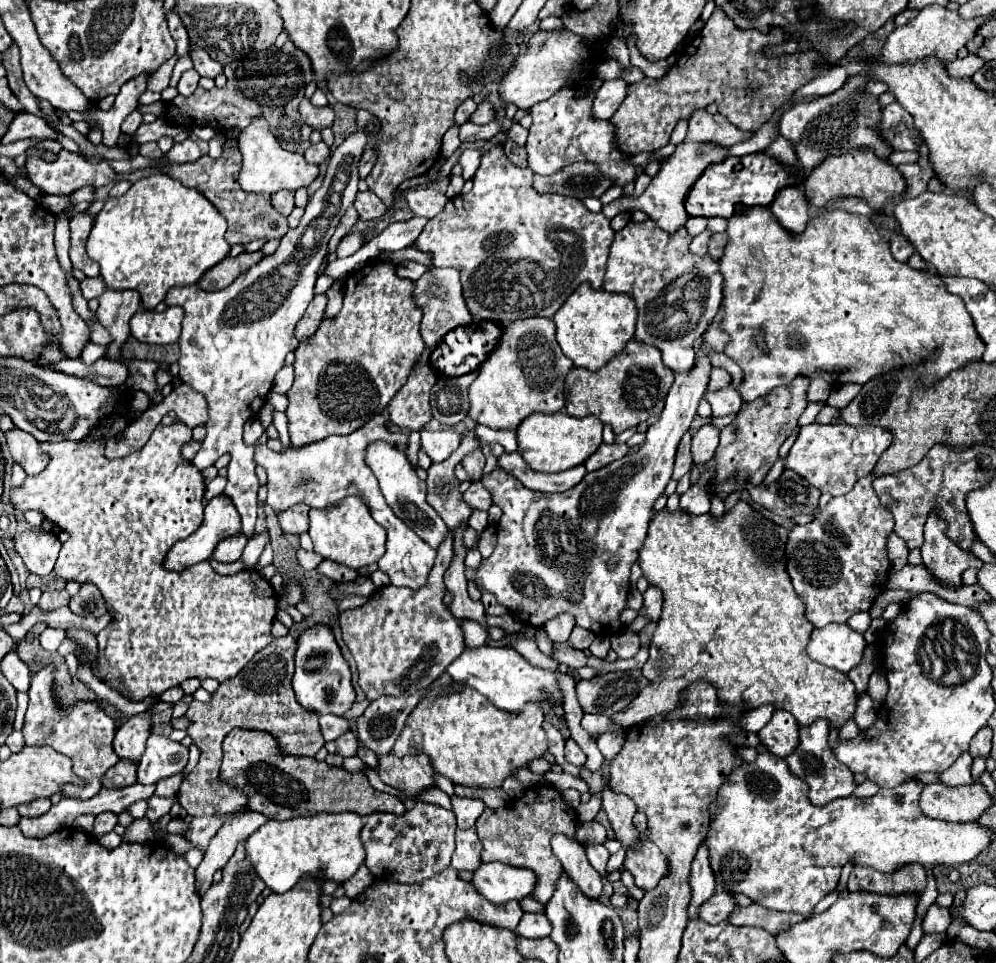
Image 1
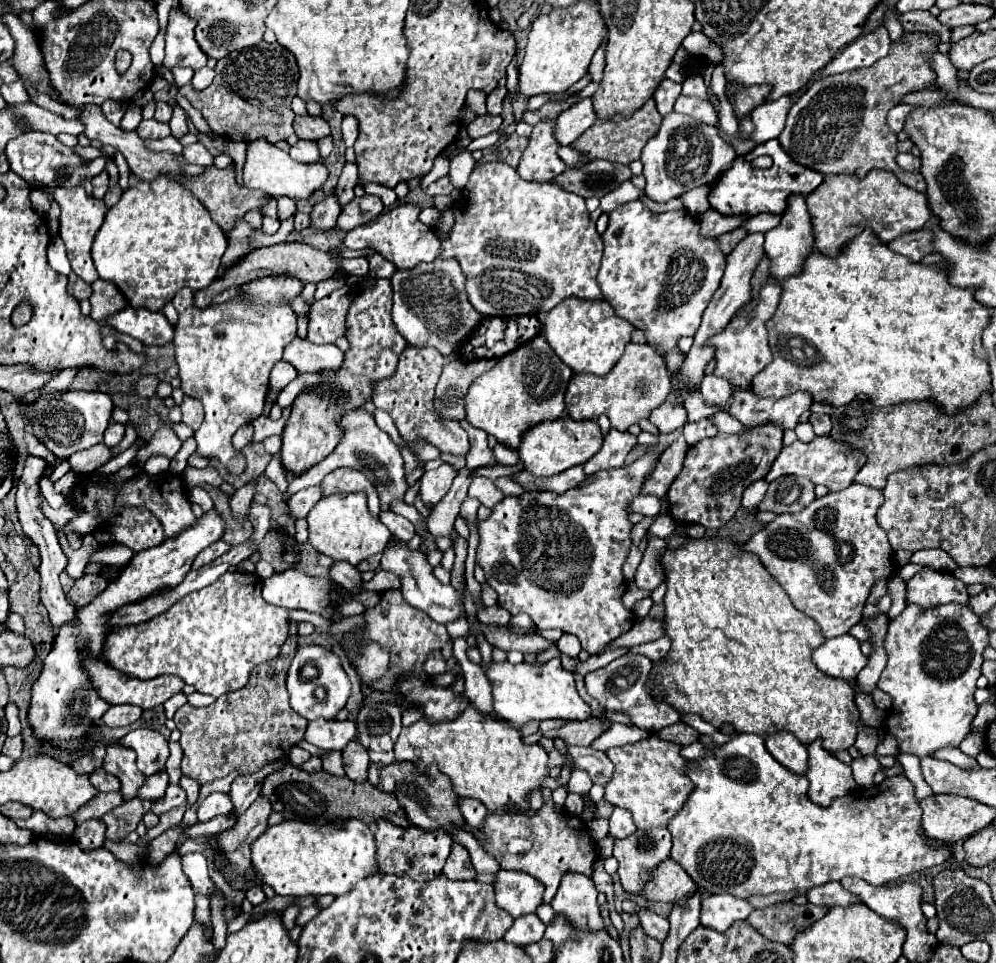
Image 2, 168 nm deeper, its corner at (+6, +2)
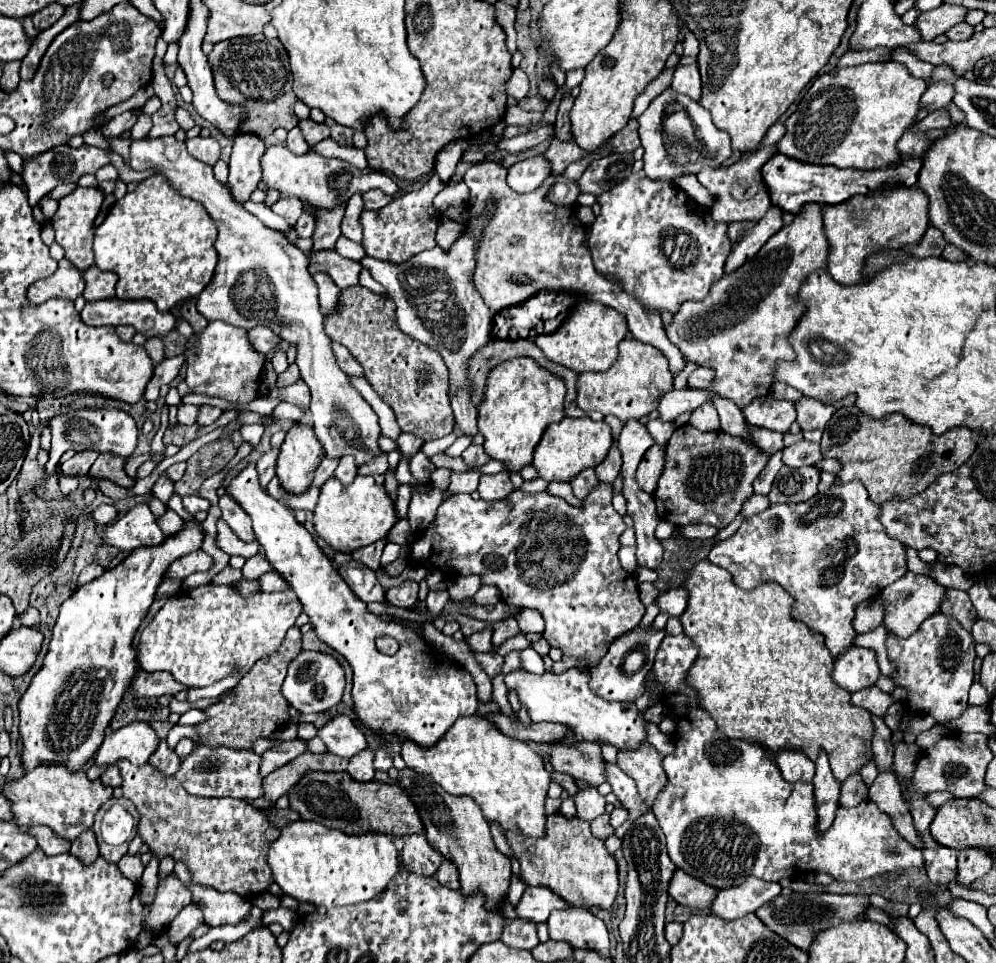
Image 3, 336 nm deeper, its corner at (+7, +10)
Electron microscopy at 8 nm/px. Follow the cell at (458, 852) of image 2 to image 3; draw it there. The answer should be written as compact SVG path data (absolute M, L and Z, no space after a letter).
M443 861L443 865L439 867L439 871L437 871L437 875L435 875L435 879L441 883L441 885L445 885L445 887L449 887L449 889L459 889L459 877L457 877L457 867L451 863L451 861Z

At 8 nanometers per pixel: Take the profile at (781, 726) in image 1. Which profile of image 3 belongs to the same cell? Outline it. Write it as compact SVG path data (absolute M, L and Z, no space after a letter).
M797 751L777 753L775 763L777 763L781 775L785 777L785 781L789 781L789 783L797 783L797 781L811 783L811 779L813 779L815 765L813 765L813 761L803 757L803 753L797 753Z

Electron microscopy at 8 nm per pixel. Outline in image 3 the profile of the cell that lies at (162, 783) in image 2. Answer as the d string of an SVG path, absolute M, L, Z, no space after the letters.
M159 741L159 747L153 753L153 765L165 775L175 775L177 769L181 769L181 759L173 749L169 749L167 741Z

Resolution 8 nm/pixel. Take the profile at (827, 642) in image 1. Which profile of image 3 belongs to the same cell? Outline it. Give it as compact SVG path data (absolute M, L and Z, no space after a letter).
M849 647L839 659L835 659L833 679L847 691L873 687L879 679L875 653L863 647Z

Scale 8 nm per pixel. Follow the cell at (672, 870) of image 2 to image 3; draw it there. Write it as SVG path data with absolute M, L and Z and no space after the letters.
M675 871L671 883L669 883L669 895L689 909L709 911L709 905L713 905L713 897L717 897L717 889L711 885L705 885L699 879L689 877L685 871Z

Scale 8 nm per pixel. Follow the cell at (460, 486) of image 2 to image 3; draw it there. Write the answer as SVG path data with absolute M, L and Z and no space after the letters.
M471 445L471 447L467 447L467 449L463 451L463 461L473 467L473 465L485 465L485 463L489 463L491 459L489 459L489 455L483 451L481 445Z

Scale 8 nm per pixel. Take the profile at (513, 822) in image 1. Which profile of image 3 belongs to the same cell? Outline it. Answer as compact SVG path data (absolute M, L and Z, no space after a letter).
M553 813L547 817L545 839L533 839L519 829L509 829L507 841L521 865L521 879L525 885L547 887L569 905L581 905L583 909L599 907L609 911L613 907L619 889L617 861L607 853L603 841L591 835L587 821L579 817L567 819L561 813Z

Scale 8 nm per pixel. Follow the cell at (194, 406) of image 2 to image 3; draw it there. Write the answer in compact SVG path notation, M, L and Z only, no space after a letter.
M203 405L203 407L199 407L201 409L201 413L199 413L199 419L197 419L197 423L199 425L211 425L213 421L217 421L219 417L221 417L221 409L217 409L217 407L209 407L209 405Z

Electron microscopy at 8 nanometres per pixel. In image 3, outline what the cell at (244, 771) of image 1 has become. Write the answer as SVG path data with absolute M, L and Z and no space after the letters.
M307 773L293 789L289 789L289 799L293 801L291 809L295 809L303 819L317 821L349 835L369 831L399 839L411 833L425 833L417 807L399 785L387 785L379 781L357 783L347 773Z

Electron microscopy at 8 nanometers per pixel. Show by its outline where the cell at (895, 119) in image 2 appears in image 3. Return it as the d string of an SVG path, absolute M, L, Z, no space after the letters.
M941 81L941 85L929 85L927 91L921 97L921 105L929 111L947 107L953 101L953 85L945 85L945 81Z

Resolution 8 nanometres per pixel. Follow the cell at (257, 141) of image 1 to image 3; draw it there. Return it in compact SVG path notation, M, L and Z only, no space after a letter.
M275 145L265 151L261 165L263 165L263 183L265 185L277 189L281 195L299 197L301 201L315 205L317 209L335 209L337 205L347 203L351 195L355 195L355 193L363 195L369 189L381 189L387 195L395 195L399 191L395 181L385 173L379 173L369 167L365 167L363 171L361 169L355 171L355 167L349 165L347 161L327 159L315 151L309 151L305 155L295 155L287 147Z

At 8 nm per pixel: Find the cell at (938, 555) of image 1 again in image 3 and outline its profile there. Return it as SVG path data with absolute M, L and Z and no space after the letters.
M909 571L907 575L903 575L903 577L897 579L893 585L889 585L889 587L885 587L885 589L881 591L879 597L881 597L881 603L883 603L883 607L885 607L885 617L883 617L883 623L881 623L881 625L883 625L889 633L905 639L905 637L913 635L913 633L919 629L919 625L937 611L943 595L945 595L945 587L943 587L943 585L935 583L935 581L929 579L929 577L915 575L915 573Z

